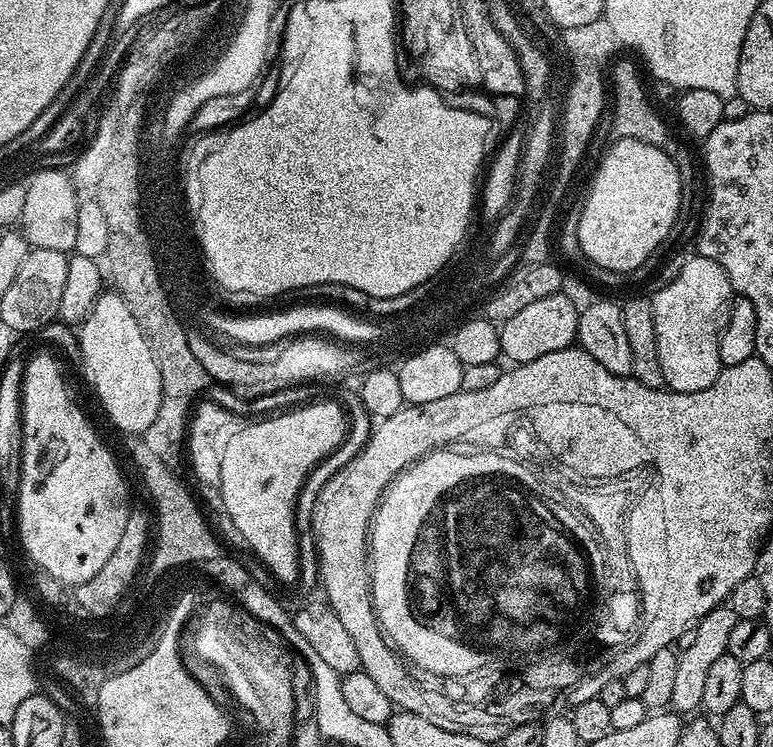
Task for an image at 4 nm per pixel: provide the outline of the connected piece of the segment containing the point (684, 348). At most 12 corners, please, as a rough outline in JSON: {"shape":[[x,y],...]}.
{"shape":[[692,254],[651,297],[671,391],[718,378],[726,270]]}

